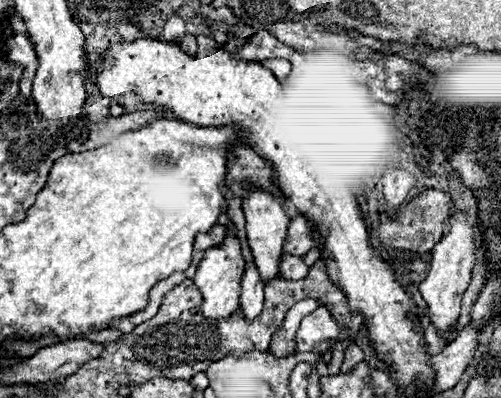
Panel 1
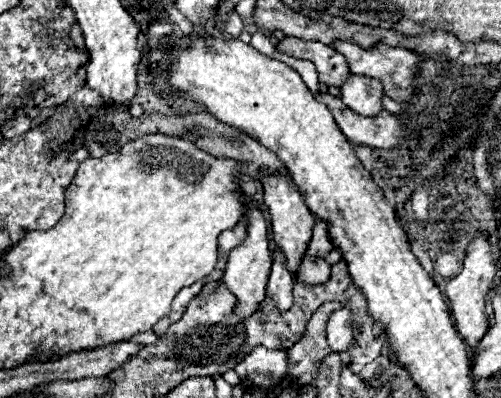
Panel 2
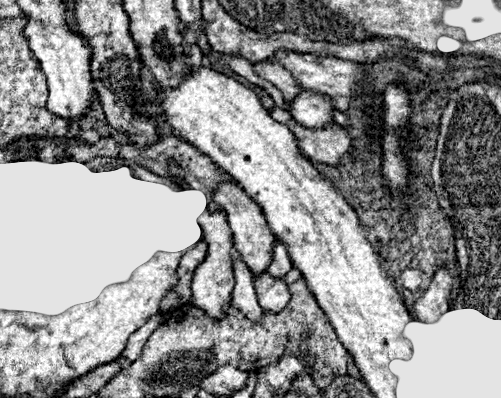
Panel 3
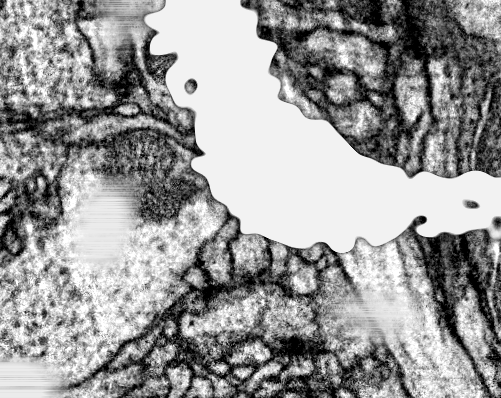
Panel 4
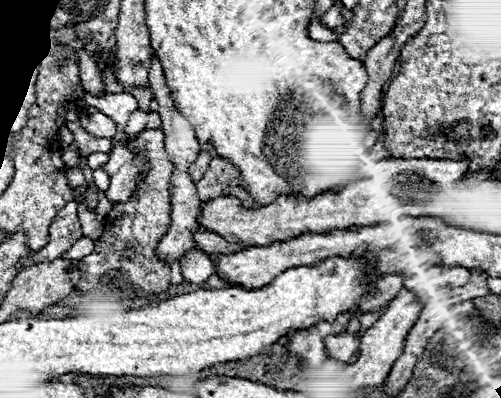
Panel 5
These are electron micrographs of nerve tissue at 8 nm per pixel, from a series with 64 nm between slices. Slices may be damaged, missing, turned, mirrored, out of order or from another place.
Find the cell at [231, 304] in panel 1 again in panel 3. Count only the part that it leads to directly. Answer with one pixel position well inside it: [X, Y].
[214, 282]

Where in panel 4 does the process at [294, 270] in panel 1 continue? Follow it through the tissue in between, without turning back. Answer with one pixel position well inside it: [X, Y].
[302, 277]

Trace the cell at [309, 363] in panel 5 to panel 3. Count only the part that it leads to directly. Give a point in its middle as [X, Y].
[328, 144]

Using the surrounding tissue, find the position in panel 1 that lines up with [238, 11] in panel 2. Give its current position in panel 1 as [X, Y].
[184, 21]

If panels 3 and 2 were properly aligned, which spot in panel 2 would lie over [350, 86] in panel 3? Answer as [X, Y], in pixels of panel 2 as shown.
[392, 70]

